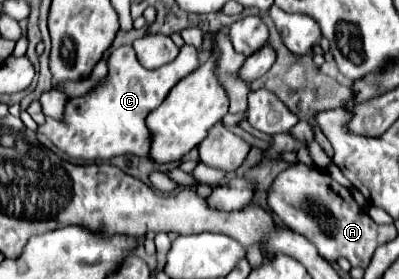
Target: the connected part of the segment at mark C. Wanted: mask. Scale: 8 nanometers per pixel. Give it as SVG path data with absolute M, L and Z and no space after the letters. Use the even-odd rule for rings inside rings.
M123 45L115 49L109 57L109 75L107 83L97 87L85 97L69 99L65 109L65 121L47 119L37 131L43 133L59 151L67 153L73 159L111 159L117 155L139 155L147 157L151 147L151 133L145 123L147 115L157 109L171 87L179 83L185 75L199 67L197 49L191 45L183 45L181 53L175 61L159 67L159 69L145 69L135 57L131 45Z

